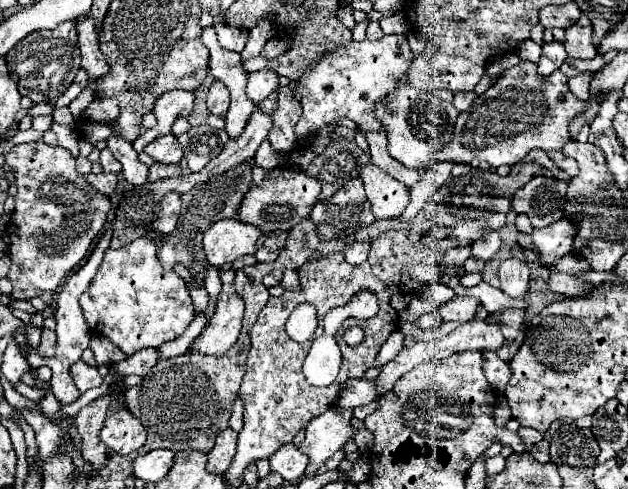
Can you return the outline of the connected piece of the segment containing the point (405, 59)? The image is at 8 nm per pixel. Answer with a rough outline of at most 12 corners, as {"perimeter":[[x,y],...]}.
{"perimeter":[[405,35],[351,41],[299,79],[297,143],[349,117],[381,131],[375,101],[409,69]]}

